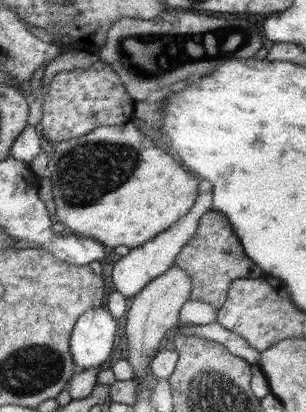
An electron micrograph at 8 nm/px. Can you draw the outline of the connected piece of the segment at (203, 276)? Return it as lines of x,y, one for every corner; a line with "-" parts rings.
215,210
199,219
198,231
174,259
174,265
187,271
193,281
194,289
189,301
203,301
217,311
225,304
228,289
235,280
257,279
263,275
259,266
255,267
255,263
247,257
229,219

